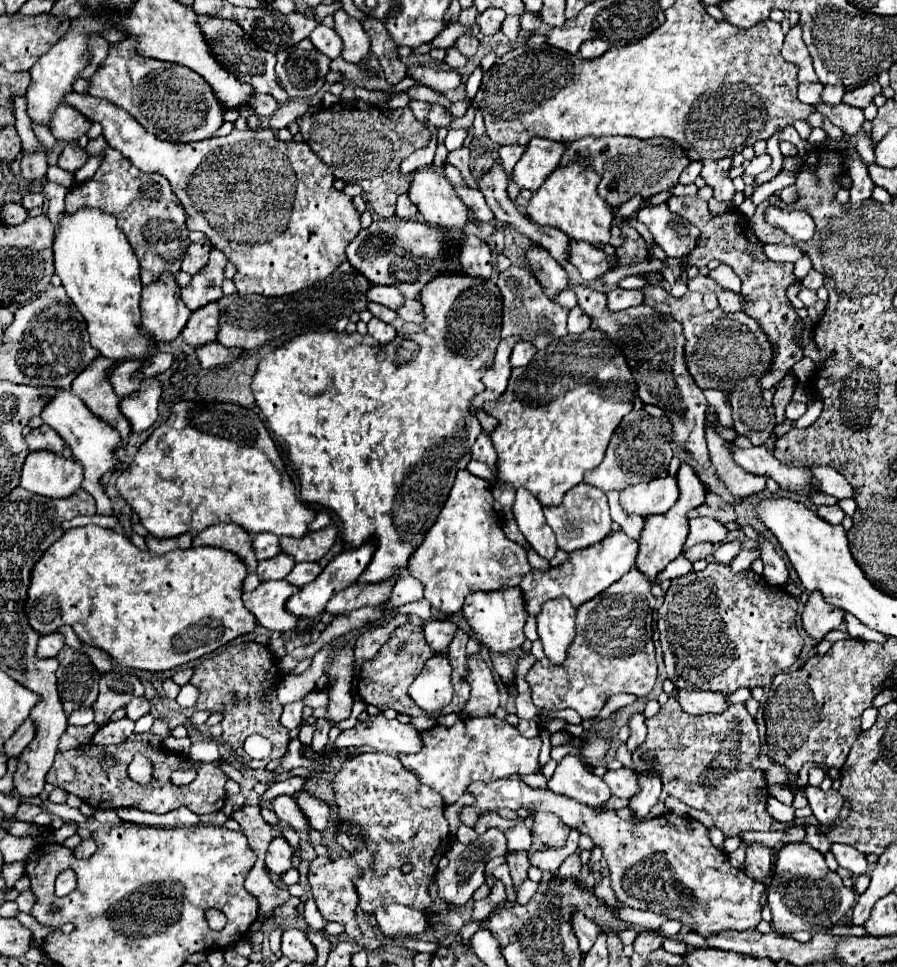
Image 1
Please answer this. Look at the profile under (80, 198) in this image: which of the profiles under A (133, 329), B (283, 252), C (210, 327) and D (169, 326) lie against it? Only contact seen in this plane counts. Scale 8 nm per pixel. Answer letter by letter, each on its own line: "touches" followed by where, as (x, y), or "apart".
A: touches (116, 225)
B: touches (151, 172)
C: apart
D: touches (167, 269)

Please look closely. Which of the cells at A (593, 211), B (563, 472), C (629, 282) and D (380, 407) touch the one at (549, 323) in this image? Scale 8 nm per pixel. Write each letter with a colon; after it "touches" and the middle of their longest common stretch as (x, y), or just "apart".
A: apart
B: touches (553, 341)
C: apart
D: touches (501, 307)

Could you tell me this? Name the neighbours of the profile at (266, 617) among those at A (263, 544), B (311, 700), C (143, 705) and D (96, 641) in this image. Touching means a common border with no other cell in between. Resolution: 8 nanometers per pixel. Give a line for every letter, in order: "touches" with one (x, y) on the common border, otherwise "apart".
A: apart
B: apart
C: apart
D: touches (248, 609)

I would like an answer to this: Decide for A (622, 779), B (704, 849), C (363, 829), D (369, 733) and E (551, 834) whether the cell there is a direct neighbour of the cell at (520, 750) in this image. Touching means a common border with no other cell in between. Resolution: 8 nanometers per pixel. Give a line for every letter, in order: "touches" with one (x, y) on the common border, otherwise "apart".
A: apart
B: touches (495, 780)
C: touches (420, 780)
D: touches (419, 751)
E: apart

